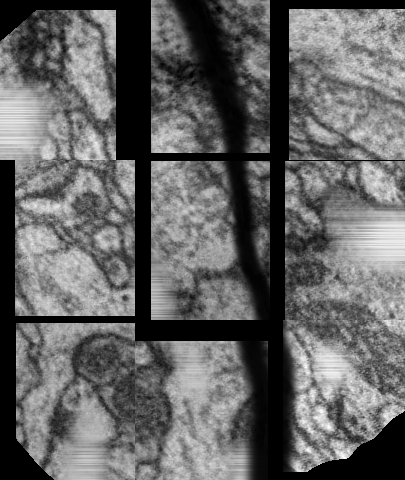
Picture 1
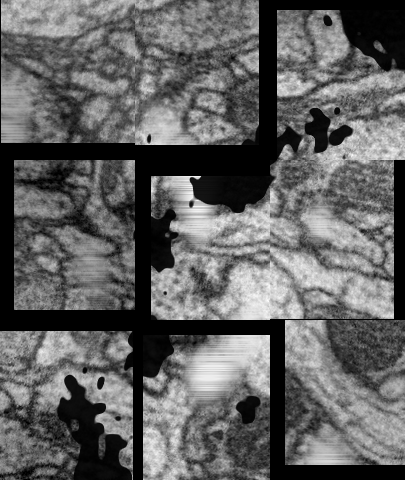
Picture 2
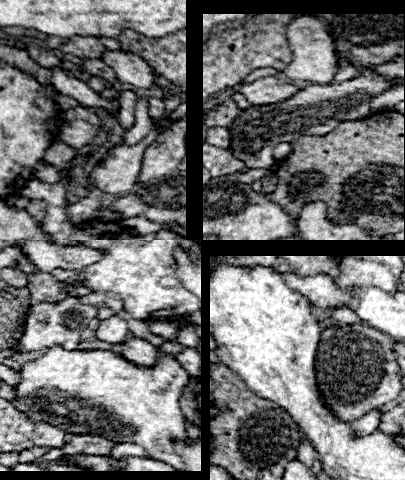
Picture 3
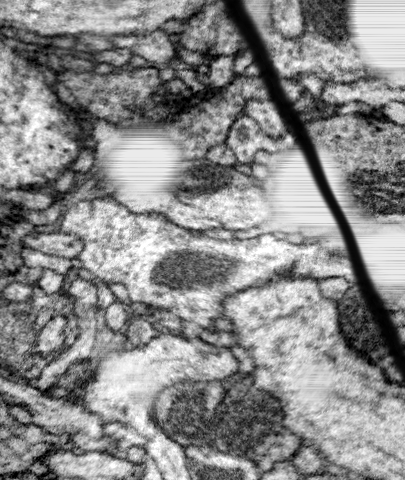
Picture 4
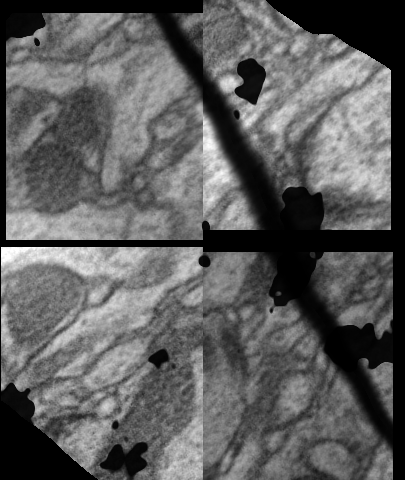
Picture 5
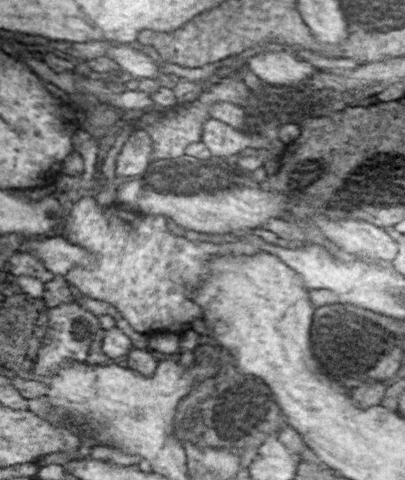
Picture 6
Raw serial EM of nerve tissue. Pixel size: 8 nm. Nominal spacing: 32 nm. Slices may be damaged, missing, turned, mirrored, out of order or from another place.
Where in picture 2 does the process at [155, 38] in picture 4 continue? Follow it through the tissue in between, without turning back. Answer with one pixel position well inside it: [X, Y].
[134, 44]

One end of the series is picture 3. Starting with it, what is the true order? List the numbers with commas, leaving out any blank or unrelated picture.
3, 2, 6, 1, 5, 4

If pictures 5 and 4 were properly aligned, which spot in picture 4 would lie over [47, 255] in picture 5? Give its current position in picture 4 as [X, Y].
[332, 353]

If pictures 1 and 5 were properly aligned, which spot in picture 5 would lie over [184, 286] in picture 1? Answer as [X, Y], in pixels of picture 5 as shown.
[164, 191]

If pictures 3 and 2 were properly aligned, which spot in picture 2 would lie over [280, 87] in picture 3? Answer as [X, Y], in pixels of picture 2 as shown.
[299, 79]

